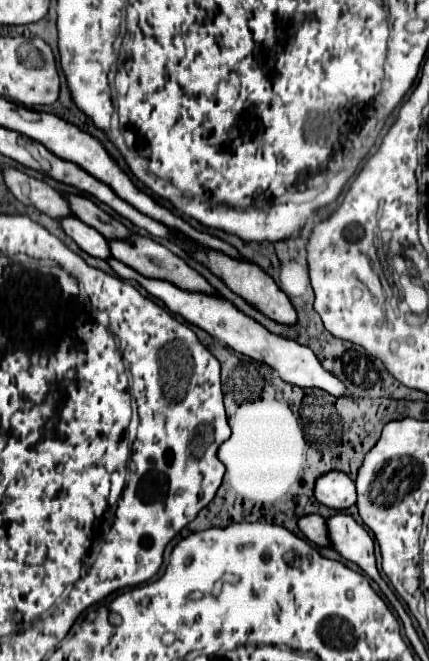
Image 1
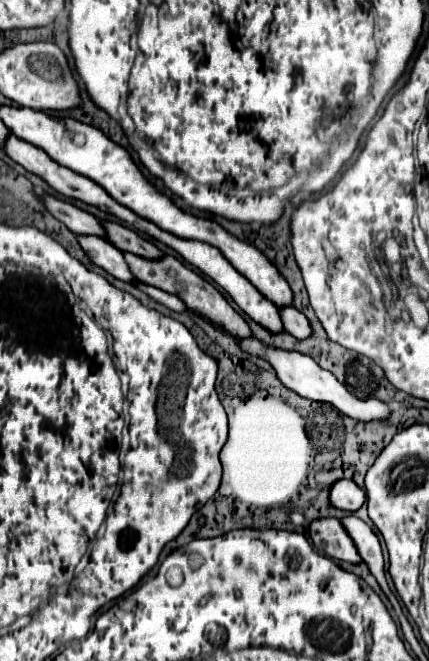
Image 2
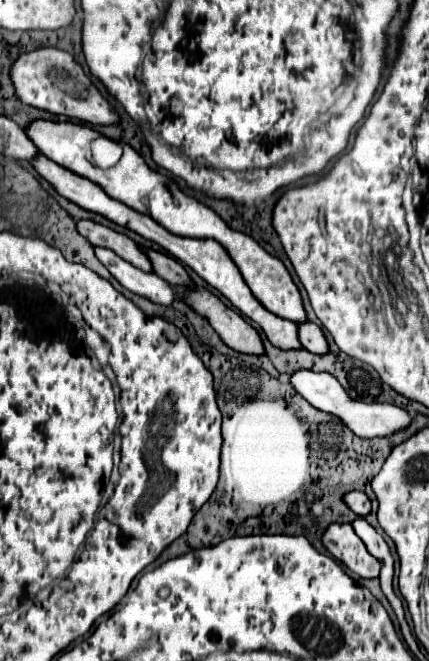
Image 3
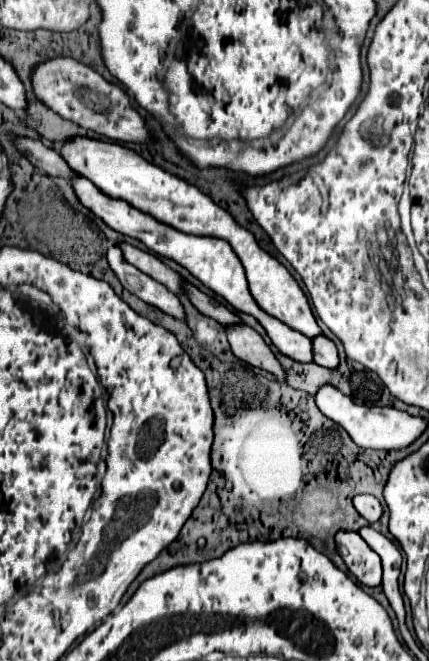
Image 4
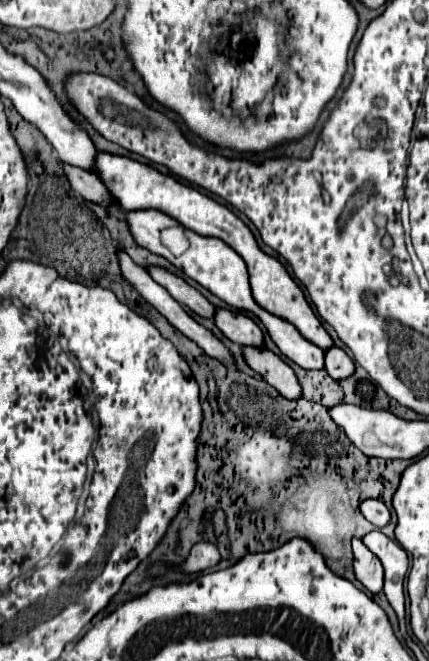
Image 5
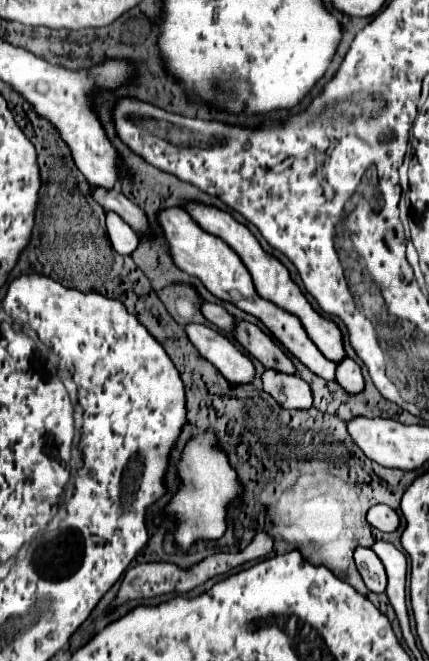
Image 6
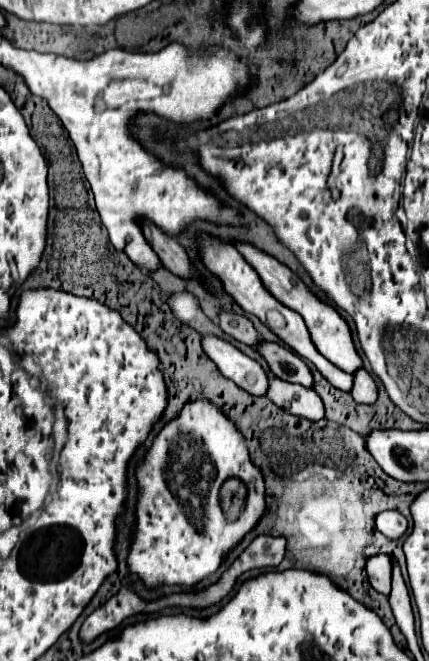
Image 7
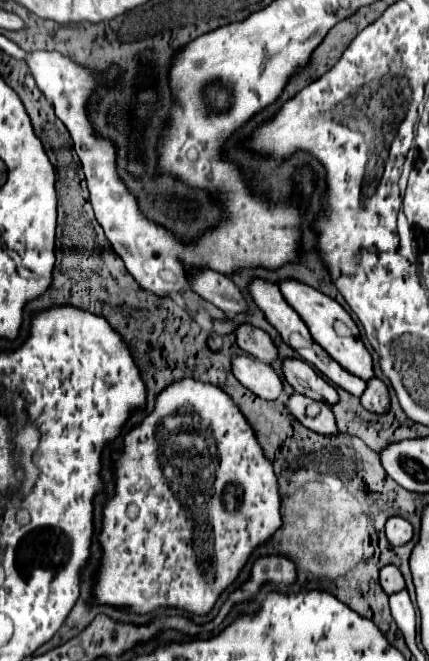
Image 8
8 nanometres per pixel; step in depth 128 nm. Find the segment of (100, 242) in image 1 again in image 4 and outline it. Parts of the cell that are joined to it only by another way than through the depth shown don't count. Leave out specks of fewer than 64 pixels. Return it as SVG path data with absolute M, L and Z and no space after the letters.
M118 246L108 248L106 260L108 260L112 272L116 274L116 278L120 280L120 284L128 292L132 292L134 296L138 296L146 304L156 306L156 308L160 308L162 312L166 312L174 318L184 318L184 308L182 308L178 296L168 292L164 284L156 282L154 278L146 276L144 272L140 272L132 264L128 264L122 256L122 250L118 250Z

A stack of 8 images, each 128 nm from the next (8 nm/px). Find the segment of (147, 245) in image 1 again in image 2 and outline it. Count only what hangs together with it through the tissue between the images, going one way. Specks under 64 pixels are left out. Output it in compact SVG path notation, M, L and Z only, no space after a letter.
M124 254L124 260L128 262L128 268L132 270L132 274L140 280L140 282L146 282L150 286L156 286L160 290L166 290L178 298L184 300L184 304L196 312L196 314L202 314L204 318L212 318L212 322L218 322L222 324L232 336L236 334L236 338L246 338L250 336L250 328L248 324L244 322L244 318L226 302L226 298L206 280L202 278L200 274L196 274L194 270L190 270L188 266L184 266L178 258L170 256L170 254L164 254L164 258L156 260L156 262L148 262L146 258L136 258L136 254Z

